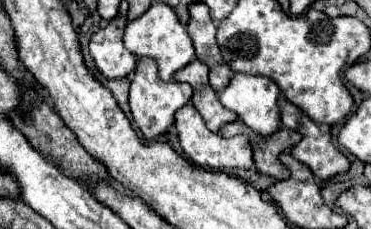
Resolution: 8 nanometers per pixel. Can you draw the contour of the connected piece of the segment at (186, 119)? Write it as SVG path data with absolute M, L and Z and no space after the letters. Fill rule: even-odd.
M192 103L184 105L182 109L176 111L176 129L178 129L178 139L180 145L186 153L186 157L204 167L204 169L232 169L232 167L242 167L242 169L254 169L254 159L252 159L252 147L246 135L236 135L232 139L224 139L220 133L212 133L206 123L202 121L200 113L196 111L196 107L192 107Z

